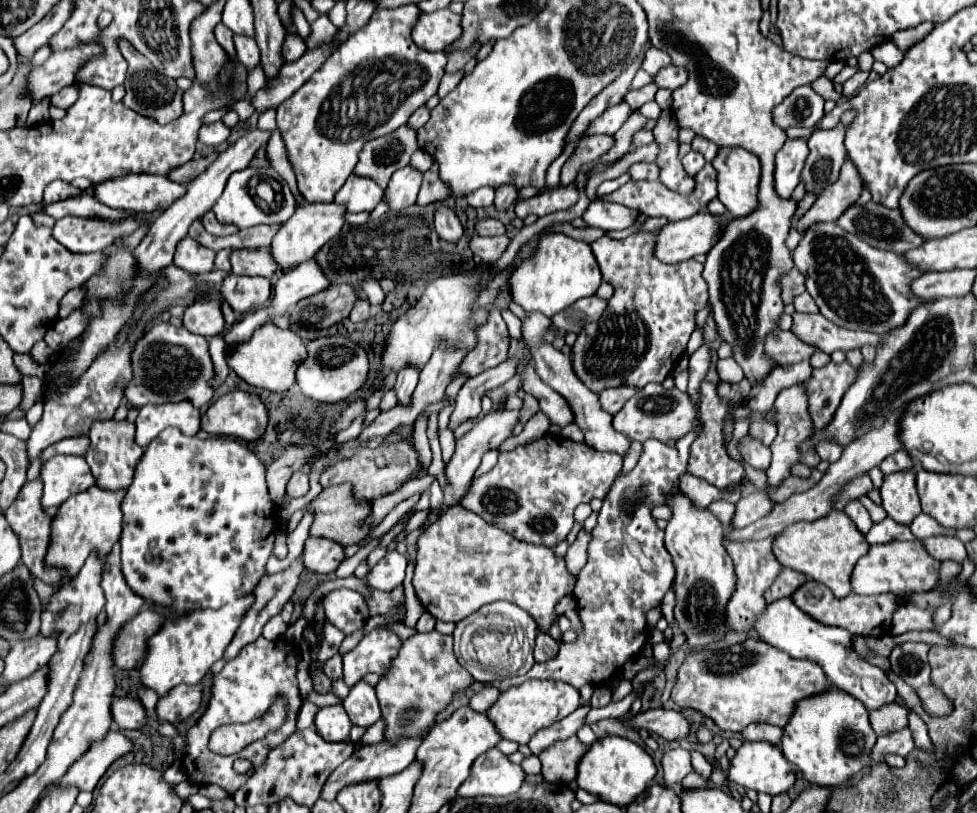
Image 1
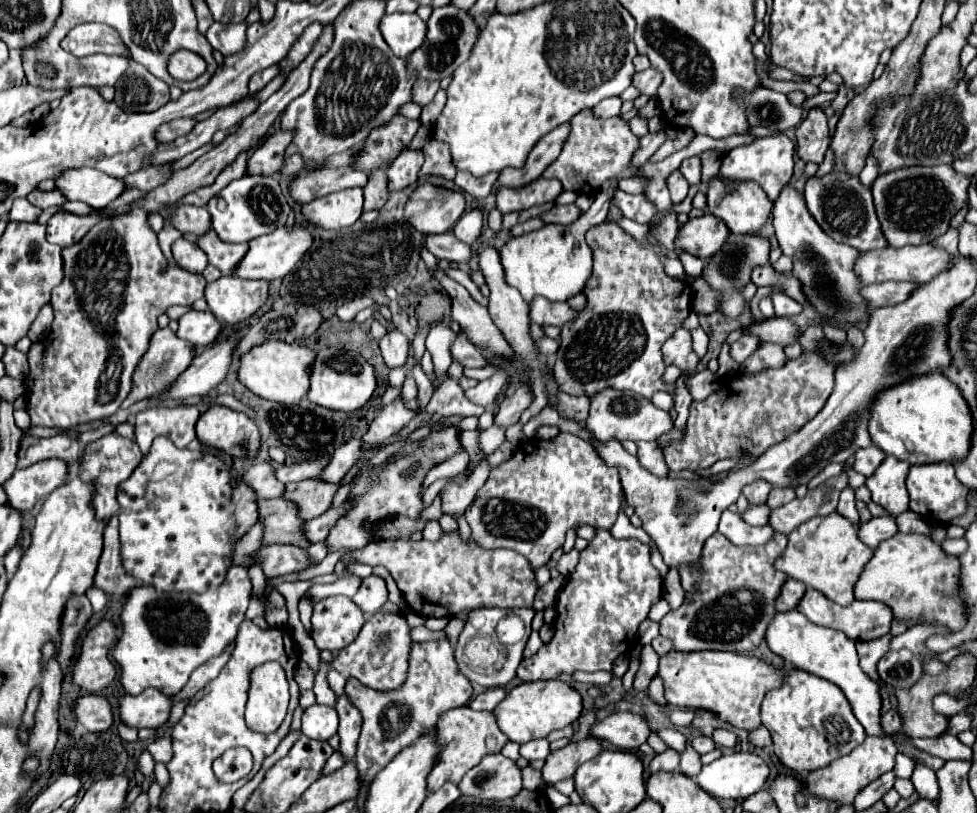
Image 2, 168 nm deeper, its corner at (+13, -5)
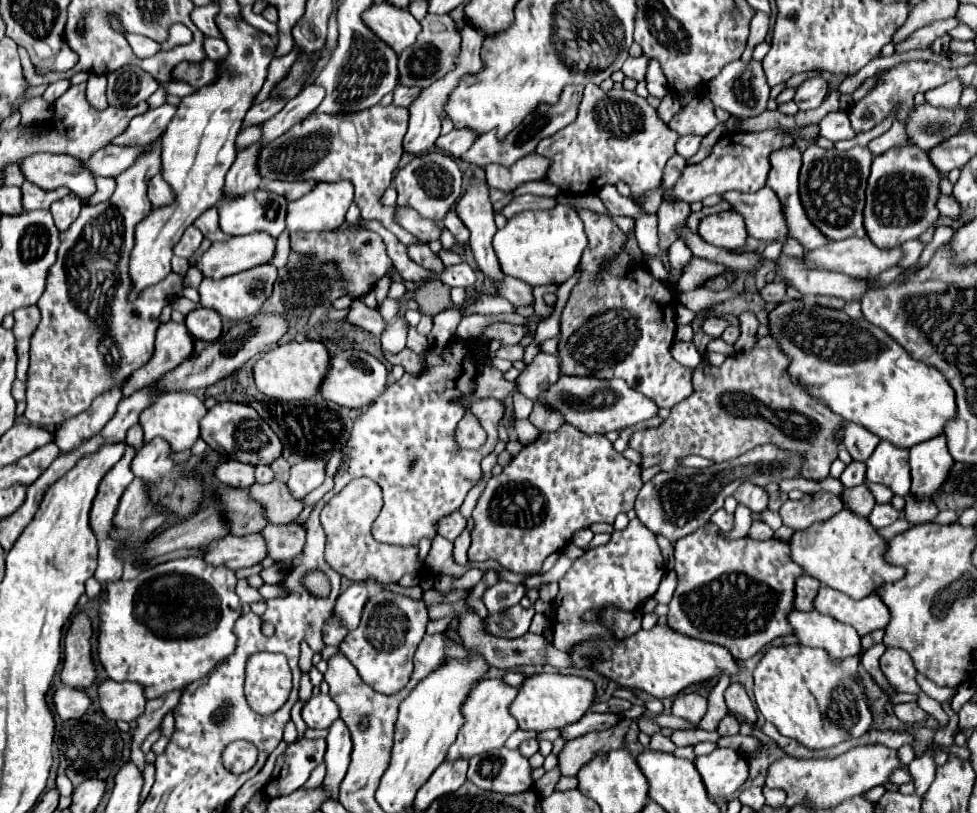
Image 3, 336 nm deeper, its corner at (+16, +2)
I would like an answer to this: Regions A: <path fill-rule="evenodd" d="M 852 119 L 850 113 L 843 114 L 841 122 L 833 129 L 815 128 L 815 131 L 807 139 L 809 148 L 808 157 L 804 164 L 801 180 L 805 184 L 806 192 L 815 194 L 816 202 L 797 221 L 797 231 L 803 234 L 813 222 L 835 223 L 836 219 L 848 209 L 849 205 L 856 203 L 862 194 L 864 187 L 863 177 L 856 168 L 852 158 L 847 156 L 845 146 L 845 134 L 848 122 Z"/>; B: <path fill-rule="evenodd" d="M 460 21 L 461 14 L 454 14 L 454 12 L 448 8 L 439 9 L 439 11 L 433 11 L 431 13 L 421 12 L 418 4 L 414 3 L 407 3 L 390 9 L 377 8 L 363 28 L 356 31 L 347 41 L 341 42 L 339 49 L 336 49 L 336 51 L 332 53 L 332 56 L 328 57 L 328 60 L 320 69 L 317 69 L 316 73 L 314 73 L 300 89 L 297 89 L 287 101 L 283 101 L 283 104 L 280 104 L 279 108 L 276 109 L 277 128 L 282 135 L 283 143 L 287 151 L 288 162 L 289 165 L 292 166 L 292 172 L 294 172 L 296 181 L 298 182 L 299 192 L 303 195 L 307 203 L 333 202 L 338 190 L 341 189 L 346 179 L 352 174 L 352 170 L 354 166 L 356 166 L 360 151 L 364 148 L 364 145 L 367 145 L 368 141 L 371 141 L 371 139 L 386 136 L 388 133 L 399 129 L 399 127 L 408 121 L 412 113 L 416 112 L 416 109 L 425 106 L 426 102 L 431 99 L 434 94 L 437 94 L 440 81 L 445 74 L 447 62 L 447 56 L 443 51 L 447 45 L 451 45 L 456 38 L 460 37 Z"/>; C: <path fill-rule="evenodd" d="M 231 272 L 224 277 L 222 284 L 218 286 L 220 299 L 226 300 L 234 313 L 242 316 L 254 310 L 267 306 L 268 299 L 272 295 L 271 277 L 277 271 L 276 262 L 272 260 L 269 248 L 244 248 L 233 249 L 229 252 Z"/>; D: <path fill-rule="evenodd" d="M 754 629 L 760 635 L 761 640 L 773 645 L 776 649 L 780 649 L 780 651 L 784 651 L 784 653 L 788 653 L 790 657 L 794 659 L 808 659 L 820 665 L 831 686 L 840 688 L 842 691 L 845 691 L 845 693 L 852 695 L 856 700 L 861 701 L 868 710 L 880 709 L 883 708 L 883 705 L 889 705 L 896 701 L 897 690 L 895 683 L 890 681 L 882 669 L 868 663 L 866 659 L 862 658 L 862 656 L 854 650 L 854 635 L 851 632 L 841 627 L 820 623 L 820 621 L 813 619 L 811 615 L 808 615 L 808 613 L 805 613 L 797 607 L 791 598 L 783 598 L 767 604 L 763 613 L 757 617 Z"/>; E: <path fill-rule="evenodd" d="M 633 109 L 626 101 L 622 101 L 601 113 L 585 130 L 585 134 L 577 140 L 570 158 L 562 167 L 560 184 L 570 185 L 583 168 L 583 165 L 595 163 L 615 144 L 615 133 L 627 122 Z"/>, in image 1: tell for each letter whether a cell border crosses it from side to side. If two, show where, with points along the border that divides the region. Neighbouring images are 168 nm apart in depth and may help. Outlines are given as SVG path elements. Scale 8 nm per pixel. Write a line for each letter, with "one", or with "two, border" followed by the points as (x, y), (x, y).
A: two, border (847, 156), (841, 164), (835, 179), (817, 196)
B: two, border (421, 12), (411, 26), (411, 40), (420, 48), (442, 52)
C: two, border (230, 272), (266, 276), (269, 278)
D: one
E: two, border (614, 134), (593, 133), (584, 135)

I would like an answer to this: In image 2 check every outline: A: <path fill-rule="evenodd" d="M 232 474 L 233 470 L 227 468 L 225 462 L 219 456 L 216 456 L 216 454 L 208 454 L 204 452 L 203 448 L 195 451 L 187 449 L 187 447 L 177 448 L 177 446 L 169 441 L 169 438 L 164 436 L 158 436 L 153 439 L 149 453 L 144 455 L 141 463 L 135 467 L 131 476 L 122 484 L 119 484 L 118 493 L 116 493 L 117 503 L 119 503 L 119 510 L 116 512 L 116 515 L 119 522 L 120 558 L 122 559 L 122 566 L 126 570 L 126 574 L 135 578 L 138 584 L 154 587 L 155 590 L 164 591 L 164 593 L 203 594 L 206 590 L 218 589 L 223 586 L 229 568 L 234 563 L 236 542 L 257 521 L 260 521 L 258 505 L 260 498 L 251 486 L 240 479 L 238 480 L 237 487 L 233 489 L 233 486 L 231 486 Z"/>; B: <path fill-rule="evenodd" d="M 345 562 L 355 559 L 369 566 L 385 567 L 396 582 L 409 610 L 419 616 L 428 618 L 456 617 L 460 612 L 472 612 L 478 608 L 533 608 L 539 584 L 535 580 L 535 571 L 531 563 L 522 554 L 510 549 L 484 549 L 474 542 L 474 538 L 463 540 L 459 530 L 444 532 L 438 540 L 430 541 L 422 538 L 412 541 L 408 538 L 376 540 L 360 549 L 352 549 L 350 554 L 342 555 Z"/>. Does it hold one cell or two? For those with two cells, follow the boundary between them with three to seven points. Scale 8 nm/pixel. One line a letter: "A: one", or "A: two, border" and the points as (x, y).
A: two, border (234, 489), (231, 492), (231, 500), (236, 523), (234, 536), (237, 539)
B: one

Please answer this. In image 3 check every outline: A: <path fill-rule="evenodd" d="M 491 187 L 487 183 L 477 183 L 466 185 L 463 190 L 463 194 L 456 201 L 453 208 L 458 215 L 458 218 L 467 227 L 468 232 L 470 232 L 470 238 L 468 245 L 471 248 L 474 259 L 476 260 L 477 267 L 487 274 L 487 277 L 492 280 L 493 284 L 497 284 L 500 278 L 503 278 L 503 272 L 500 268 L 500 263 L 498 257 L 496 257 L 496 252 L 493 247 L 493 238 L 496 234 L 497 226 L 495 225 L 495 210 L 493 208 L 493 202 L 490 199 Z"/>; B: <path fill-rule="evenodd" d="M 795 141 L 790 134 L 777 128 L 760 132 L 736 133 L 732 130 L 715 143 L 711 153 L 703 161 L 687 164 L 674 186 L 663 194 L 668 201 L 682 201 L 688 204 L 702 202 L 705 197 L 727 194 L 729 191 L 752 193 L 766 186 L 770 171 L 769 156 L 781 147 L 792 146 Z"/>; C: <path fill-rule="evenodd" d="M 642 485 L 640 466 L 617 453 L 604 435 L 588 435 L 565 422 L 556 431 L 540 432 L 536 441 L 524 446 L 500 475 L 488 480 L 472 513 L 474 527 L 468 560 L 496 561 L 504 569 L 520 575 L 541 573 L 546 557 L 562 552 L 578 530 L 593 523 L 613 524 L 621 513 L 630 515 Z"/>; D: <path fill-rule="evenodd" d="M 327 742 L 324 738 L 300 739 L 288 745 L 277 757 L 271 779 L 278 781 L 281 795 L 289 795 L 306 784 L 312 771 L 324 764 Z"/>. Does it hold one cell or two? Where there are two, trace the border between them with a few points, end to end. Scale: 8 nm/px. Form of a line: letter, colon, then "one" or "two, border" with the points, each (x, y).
A: one
B: one
C: one
D: one

